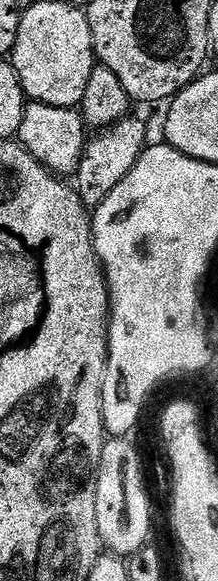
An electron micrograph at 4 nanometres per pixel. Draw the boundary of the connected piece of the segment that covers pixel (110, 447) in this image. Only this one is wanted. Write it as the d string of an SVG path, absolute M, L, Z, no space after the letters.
M108 438L96 476L95 513L102 546L114 556L127 559L148 544L151 505L143 481L141 459L128 438Z

